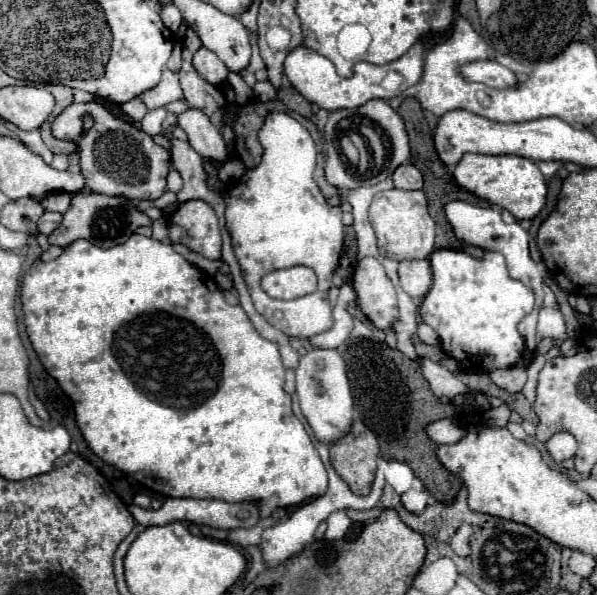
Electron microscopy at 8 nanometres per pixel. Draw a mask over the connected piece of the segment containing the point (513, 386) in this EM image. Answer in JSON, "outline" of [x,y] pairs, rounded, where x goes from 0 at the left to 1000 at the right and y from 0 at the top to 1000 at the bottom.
{"outline":[[[848,617],[848,620],[827,620],[817,627],[821,637],[848,654],[851,661],[868,661],[874,657],[878,644],[881,644],[881,620],[878,617]]]}

